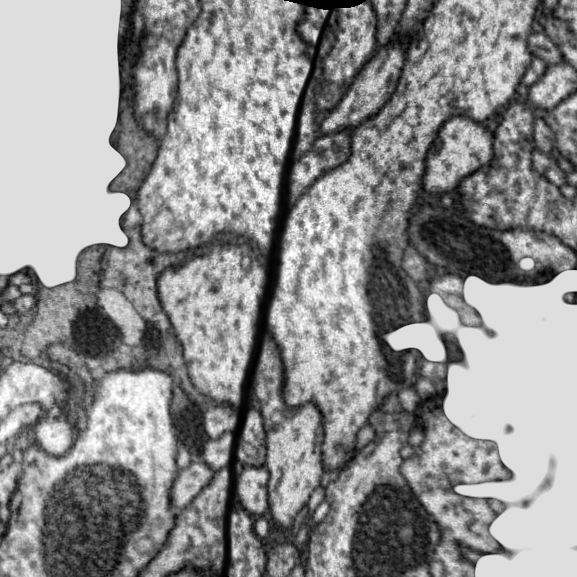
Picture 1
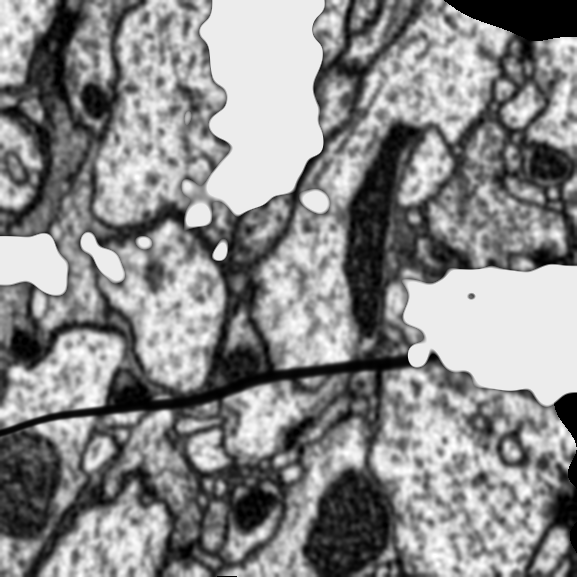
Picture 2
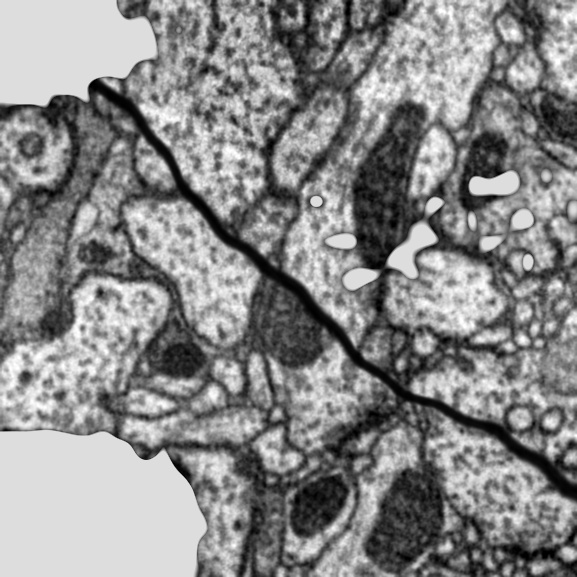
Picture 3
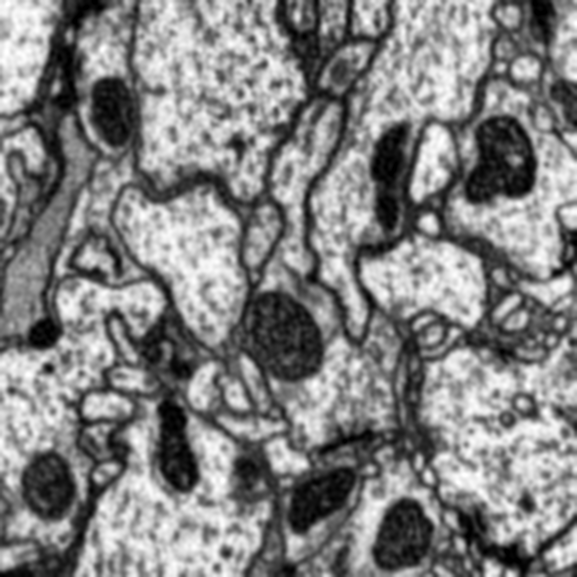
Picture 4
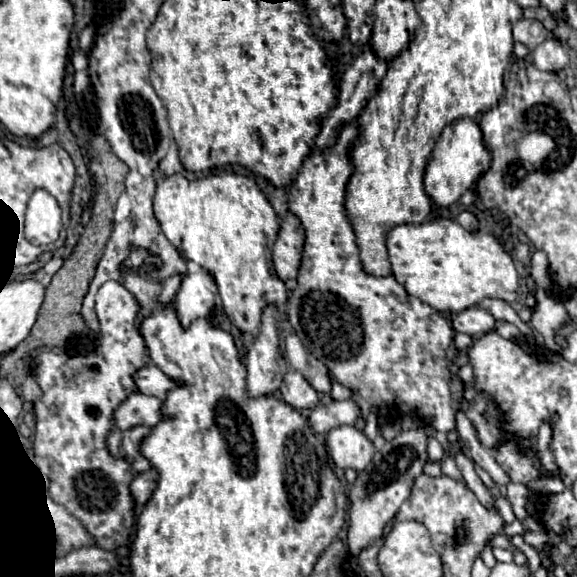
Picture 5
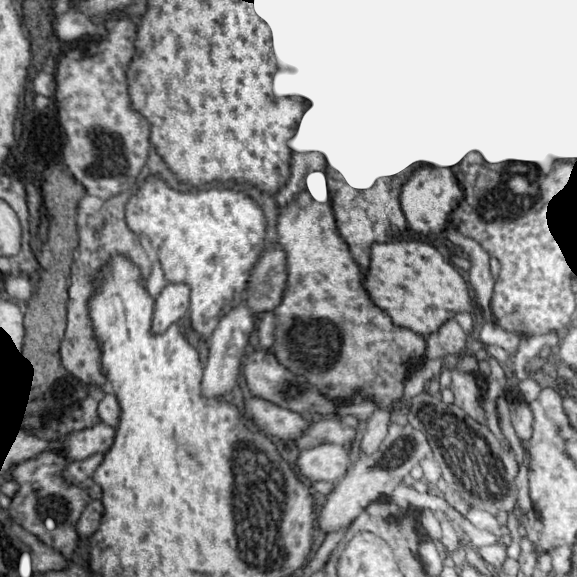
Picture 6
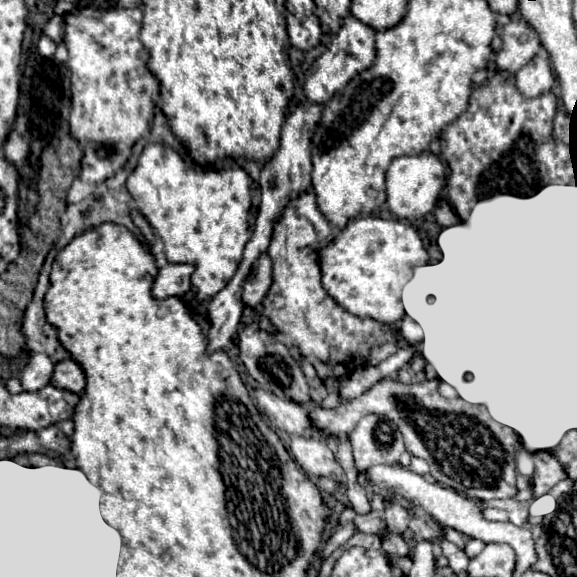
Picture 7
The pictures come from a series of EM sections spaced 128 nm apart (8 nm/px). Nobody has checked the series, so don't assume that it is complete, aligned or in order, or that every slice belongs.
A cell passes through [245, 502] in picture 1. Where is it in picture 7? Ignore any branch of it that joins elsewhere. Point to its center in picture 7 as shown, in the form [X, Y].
[315, 457]

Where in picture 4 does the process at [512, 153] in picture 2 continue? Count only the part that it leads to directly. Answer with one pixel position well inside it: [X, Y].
[544, 119]

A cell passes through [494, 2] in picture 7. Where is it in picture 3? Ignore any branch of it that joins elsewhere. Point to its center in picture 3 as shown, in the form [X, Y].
[512, 32]

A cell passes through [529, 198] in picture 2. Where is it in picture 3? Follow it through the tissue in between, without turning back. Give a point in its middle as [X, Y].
[571, 158]

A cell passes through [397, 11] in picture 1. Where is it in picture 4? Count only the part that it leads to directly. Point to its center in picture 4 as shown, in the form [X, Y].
[370, 15]

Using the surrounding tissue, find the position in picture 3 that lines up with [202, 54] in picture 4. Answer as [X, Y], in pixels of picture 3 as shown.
[194, 64]

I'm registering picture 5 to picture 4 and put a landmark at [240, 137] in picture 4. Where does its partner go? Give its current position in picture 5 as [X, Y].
[263, 140]

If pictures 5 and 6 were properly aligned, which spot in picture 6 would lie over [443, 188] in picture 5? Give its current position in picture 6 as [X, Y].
[425, 215]

